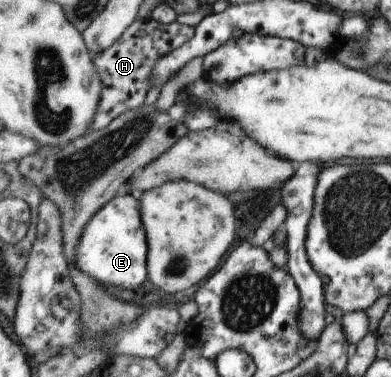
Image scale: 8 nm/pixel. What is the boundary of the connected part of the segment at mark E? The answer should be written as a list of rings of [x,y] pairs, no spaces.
[[[128,193],[112,199],[87,223],[79,247],[77,267],[99,283],[113,285],[117,289],[137,291],[148,280],[148,253],[146,231],[143,225],[141,201],[138,195]]]

